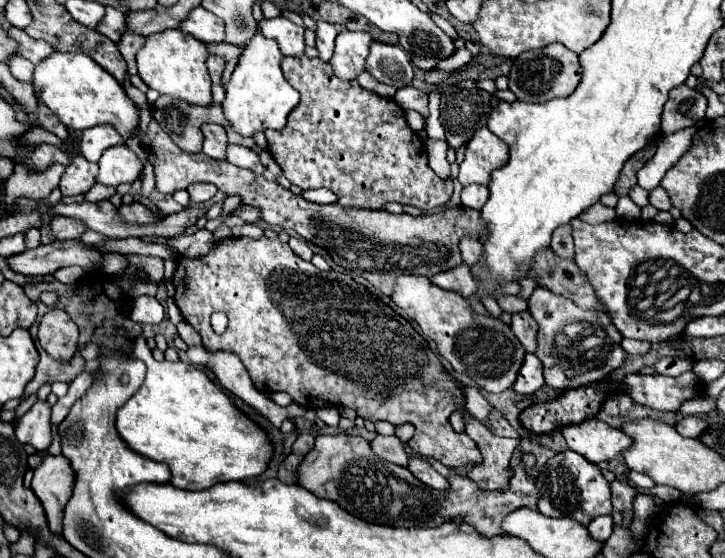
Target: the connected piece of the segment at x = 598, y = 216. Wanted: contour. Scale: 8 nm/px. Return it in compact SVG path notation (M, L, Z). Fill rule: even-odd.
M596 202L594 206L590 206L588 210L582 212L584 220L590 220L592 224L598 224L598 222L608 222L608 220L614 220L616 218L616 210L614 208L606 208L604 204Z

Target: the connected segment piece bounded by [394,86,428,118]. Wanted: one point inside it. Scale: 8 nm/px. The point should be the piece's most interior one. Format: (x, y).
(410, 99)

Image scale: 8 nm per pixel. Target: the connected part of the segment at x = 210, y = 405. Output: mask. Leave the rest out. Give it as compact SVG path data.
M144 336L136 338L132 360L142 360L148 372L142 386L130 396L130 400L122 408L118 408L116 430L130 450L154 462L166 464L172 472L172 486L182 490L206 490L218 482L256 478L266 470L268 460L272 456L268 436L252 420L248 420L202 370L198 370L192 364L184 364L180 360L178 362L154 360L150 348L146 346Z

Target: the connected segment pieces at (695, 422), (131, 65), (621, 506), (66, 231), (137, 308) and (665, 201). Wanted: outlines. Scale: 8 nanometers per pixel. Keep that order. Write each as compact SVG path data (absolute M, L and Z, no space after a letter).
M686 416L686 418L682 418L682 420L676 424L676 430L678 430L682 436L686 436L686 438L698 438L700 432L704 432L706 426L708 426L708 424L706 424L702 418L698 418L698 416Z
M126 32L118 44L118 50L122 52L126 64L128 64L128 74L136 74L136 52L142 48L144 36L136 36L132 32Z
M618 480L612 482L610 488L612 488L612 506L614 506L614 510L618 510L622 514L634 512L632 502L636 498L636 490L632 486L624 484L624 482L618 482Z
M52 218L50 230L56 240L72 240L72 238L80 238L86 226L80 224L80 220L72 220L72 218Z
M140 296L140 298L134 298L130 302L128 318L138 322L138 324L144 324L144 322L160 324L164 320L164 308L162 308L162 304L156 298Z
M658 186L650 192L650 204L656 206L658 210L670 210L672 208L672 202L670 202L670 196Z

